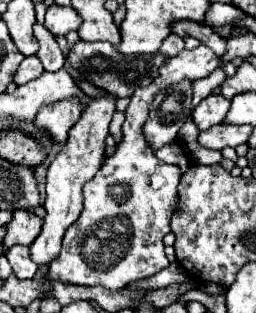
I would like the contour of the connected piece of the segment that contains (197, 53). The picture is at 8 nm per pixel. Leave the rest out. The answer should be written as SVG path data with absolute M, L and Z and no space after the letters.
M204 45L192 51L184 49L176 57L168 59L164 71L160 71L160 77L152 85L134 91L126 109L126 121L122 125L122 141L116 145L114 155L104 159L104 165L96 177L84 185L84 209L78 221L68 227L60 257L50 263L50 279L74 285L102 285L118 291L134 281L148 279L170 265L164 255L162 239L170 233L180 169L160 161L154 151L148 149L142 127L148 119L150 103L158 91L170 87L172 83L180 83L184 77L208 77L218 65L218 55Z

